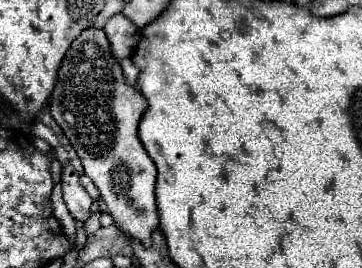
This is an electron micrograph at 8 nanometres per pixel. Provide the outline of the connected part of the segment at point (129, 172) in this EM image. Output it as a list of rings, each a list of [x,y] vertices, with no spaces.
[[[88,26],[86,30],[82,30],[74,38],[66,56],[62,58],[62,64],[58,70],[58,82],[50,96],[50,114],[60,124],[70,144],[74,146],[76,154],[80,156],[86,176],[90,176],[90,180],[100,190],[100,196],[106,202],[108,212],[114,218],[114,224],[126,236],[134,236],[144,246],[150,246],[152,242],[150,232],[158,228],[158,212],[156,212],[156,198],[154,198],[156,166],[138,138],[138,124],[146,108],[148,108],[148,102],[142,96],[142,92],[136,86],[126,84],[122,68],[112,54],[112,48],[104,30],[94,26]]]

